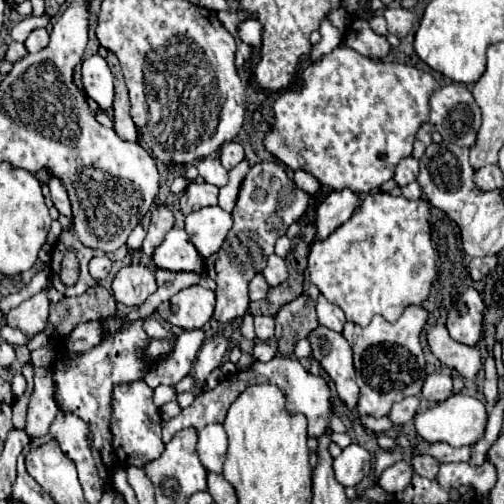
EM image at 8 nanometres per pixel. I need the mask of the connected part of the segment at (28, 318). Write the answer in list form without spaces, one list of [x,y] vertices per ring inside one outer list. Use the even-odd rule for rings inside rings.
[[[41,291],[27,301],[23,301],[19,307],[11,309],[7,313],[7,325],[23,331],[27,339],[41,333],[47,327],[47,315],[49,315],[49,299],[47,291]]]

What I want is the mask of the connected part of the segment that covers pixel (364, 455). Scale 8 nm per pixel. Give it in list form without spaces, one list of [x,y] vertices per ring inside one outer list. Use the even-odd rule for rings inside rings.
[[[351,443],[343,453],[333,461],[335,479],[343,487],[355,487],[371,471],[371,455],[357,443]]]

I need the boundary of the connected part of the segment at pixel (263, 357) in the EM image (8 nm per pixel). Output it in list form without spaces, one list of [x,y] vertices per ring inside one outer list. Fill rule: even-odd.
[[[257,341],[257,343],[255,343],[253,357],[255,357],[257,361],[269,361],[269,359],[273,359],[275,355],[277,355],[277,349],[275,349],[271,343],[267,343],[267,341]]]

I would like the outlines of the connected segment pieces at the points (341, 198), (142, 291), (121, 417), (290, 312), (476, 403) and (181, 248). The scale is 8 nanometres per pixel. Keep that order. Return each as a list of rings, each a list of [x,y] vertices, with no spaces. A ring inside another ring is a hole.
[[[341,189],[333,191],[317,209],[317,237],[315,239],[325,239],[331,235],[339,225],[343,225],[359,205],[359,195],[353,193],[351,189]]]
[[[127,265],[113,279],[113,295],[117,303],[127,307],[141,307],[145,299],[157,291],[155,273],[145,265]]]
[[[145,381],[123,383],[115,387],[111,435],[113,435],[115,455],[123,469],[131,465],[143,469],[149,461],[157,459],[163,453],[165,445],[161,441],[161,413],[159,407],[153,403],[153,389]]]
[[[307,293],[299,295],[279,309],[279,313],[275,315],[275,323],[275,341],[279,355],[293,355],[295,343],[307,337],[319,325],[315,301]]]
[[[453,393],[449,399],[445,399],[433,407],[429,407],[427,411],[421,411],[415,415],[415,429],[425,441],[429,441],[429,443],[445,441],[453,447],[475,445],[483,437],[485,425],[487,425],[485,405],[479,399],[465,395],[465,393]]]
[[[173,227],[165,241],[155,249],[153,255],[157,267],[169,269],[169,271],[195,271],[199,273],[203,269],[203,257],[197,253],[195,245],[191,243],[191,237],[185,229]]]

